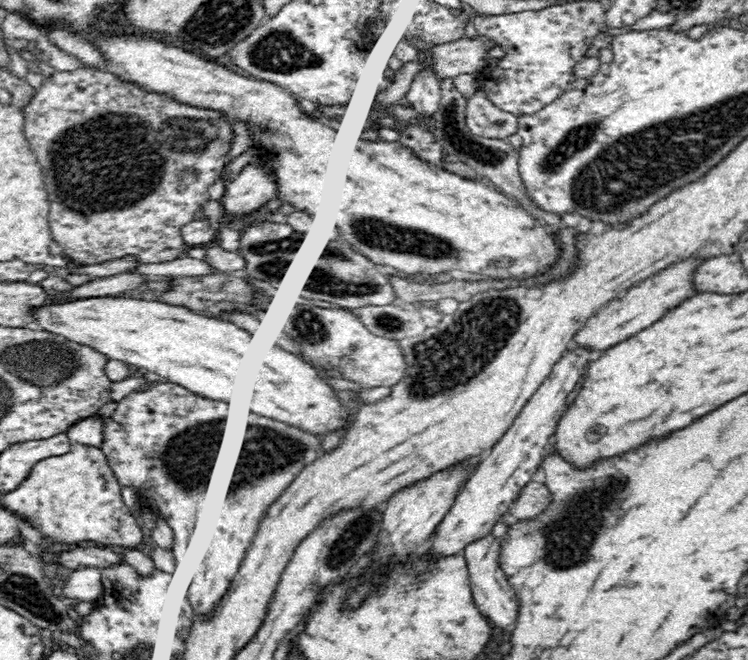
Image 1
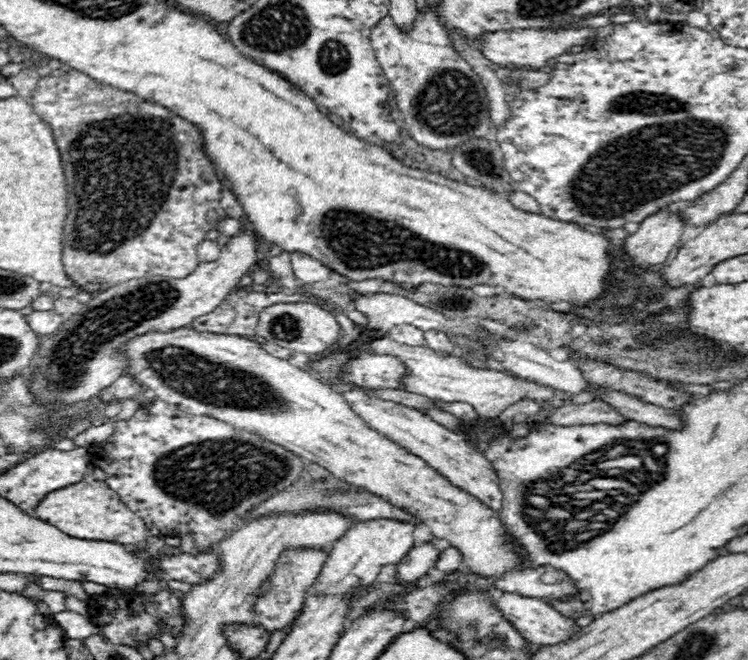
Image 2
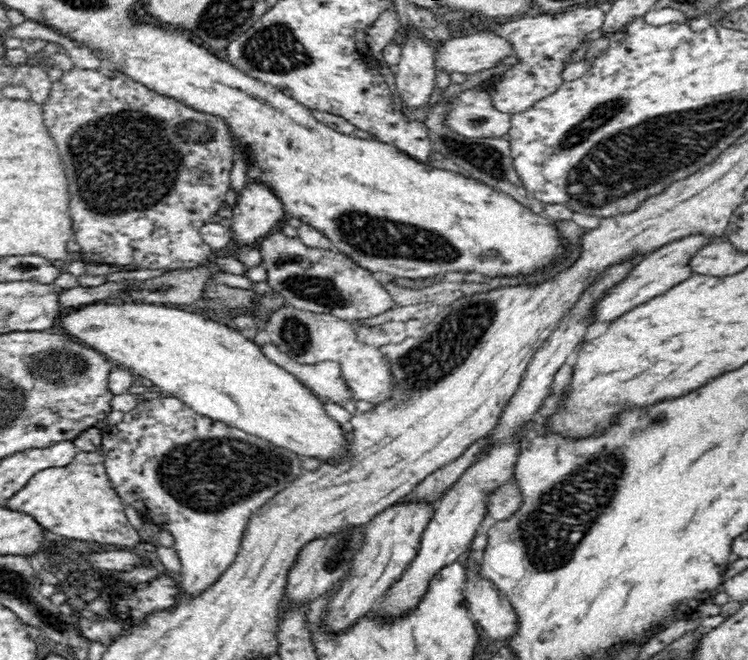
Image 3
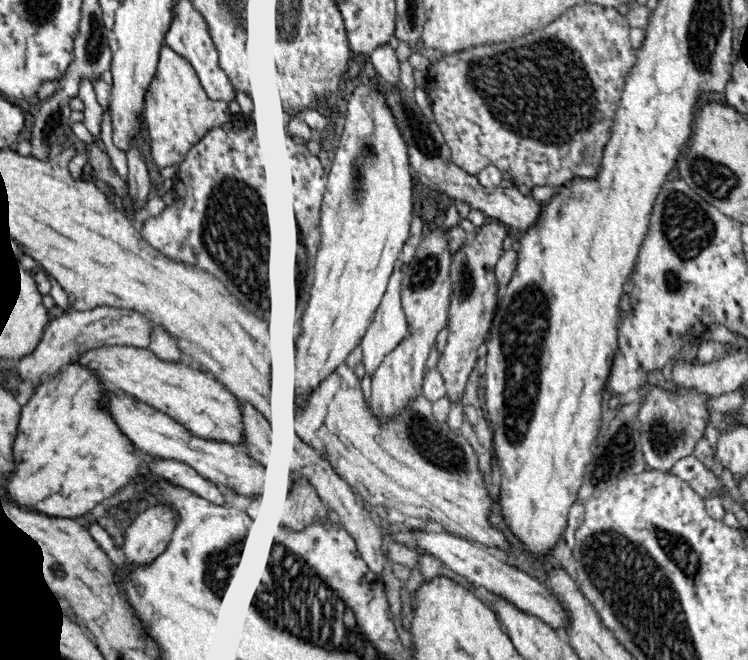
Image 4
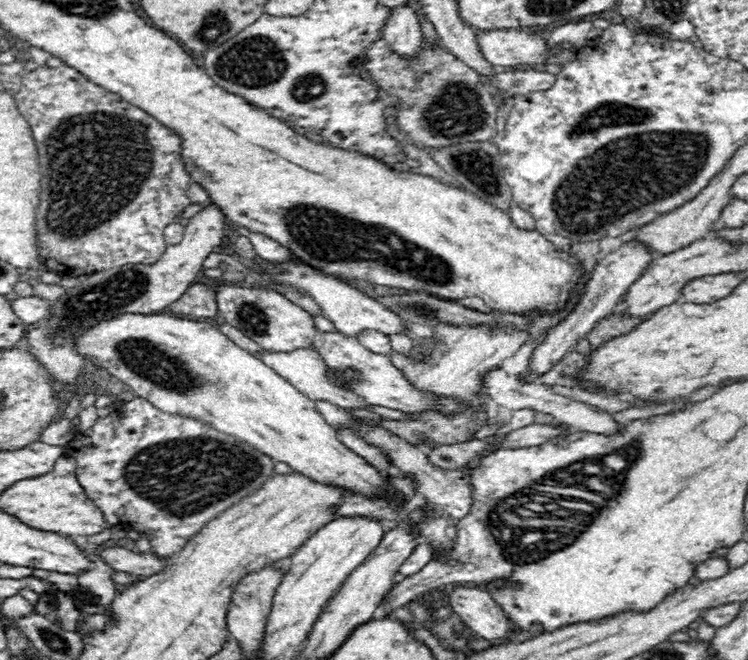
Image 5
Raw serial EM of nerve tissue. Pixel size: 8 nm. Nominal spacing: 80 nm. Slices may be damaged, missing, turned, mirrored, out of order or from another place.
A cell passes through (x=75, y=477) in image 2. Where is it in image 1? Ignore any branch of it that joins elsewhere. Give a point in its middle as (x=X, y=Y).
(x=10, y=469)

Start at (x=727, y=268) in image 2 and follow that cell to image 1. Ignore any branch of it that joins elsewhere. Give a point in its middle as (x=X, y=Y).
(x=723, y=273)

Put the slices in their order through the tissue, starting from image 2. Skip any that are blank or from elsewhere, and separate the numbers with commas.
2, 5, 4, 3, 1

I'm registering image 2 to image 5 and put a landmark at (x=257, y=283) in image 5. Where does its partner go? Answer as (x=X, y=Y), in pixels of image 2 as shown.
(x=294, y=299)

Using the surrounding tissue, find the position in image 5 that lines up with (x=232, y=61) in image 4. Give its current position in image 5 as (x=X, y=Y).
(x=18, y=441)

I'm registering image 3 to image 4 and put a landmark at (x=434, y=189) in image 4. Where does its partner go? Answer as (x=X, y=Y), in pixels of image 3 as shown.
(x=215, y=296)

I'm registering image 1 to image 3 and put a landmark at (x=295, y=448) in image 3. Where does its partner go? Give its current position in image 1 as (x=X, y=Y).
(x=311, y=434)

